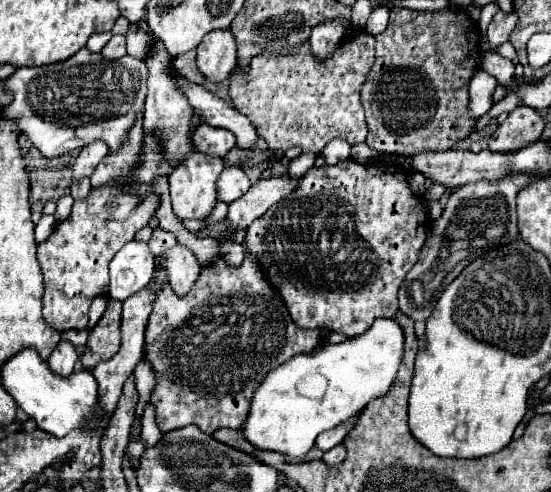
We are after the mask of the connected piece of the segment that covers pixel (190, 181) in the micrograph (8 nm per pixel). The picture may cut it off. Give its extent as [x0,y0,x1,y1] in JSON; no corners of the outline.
[169,150,225,220]

